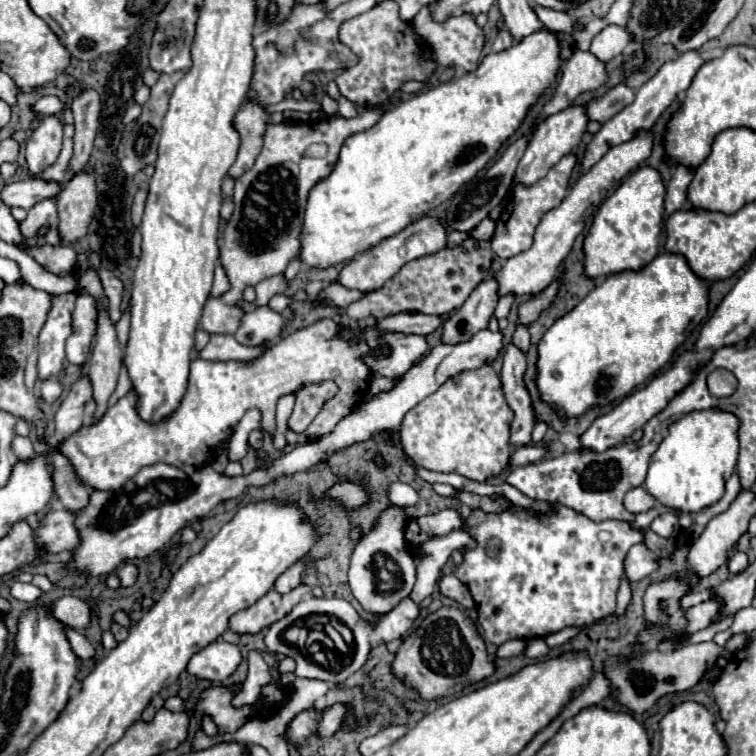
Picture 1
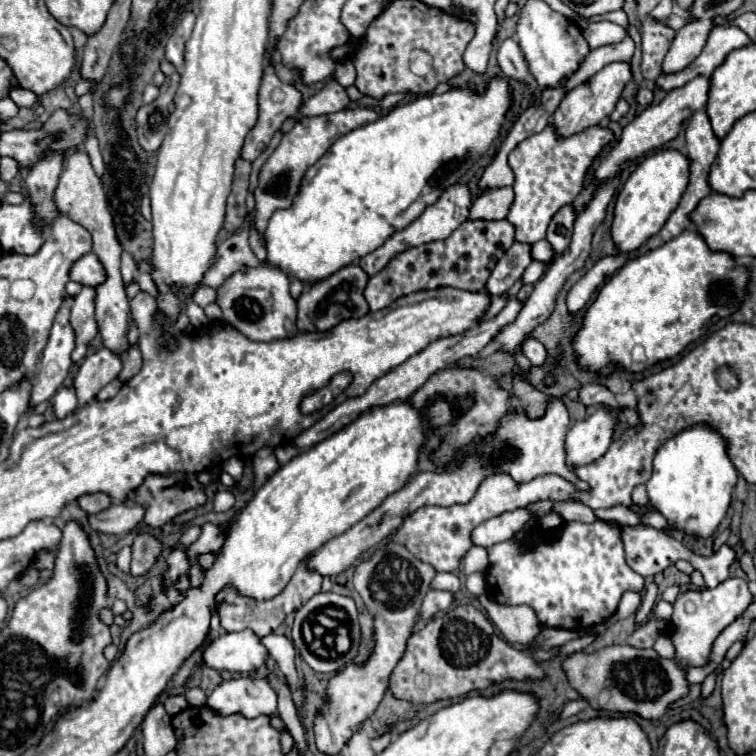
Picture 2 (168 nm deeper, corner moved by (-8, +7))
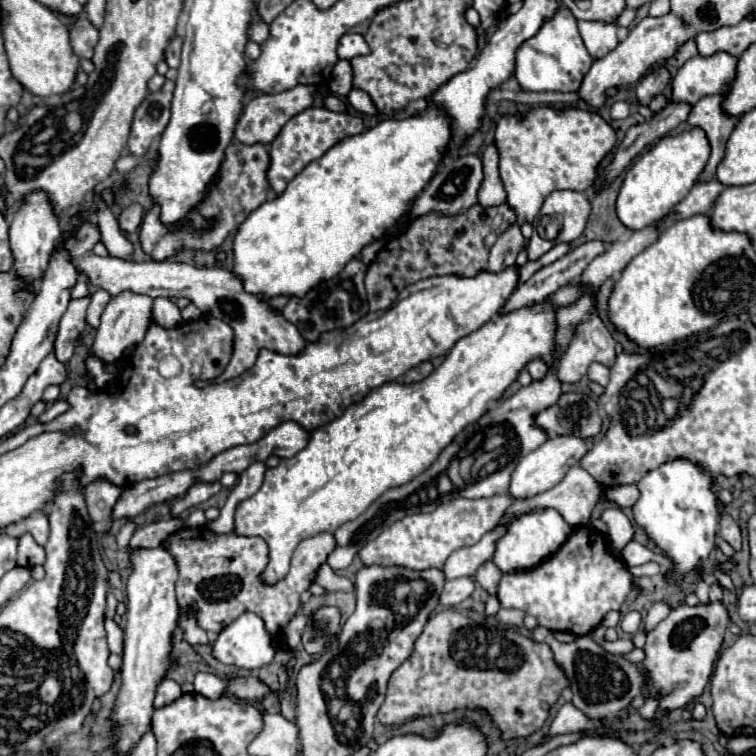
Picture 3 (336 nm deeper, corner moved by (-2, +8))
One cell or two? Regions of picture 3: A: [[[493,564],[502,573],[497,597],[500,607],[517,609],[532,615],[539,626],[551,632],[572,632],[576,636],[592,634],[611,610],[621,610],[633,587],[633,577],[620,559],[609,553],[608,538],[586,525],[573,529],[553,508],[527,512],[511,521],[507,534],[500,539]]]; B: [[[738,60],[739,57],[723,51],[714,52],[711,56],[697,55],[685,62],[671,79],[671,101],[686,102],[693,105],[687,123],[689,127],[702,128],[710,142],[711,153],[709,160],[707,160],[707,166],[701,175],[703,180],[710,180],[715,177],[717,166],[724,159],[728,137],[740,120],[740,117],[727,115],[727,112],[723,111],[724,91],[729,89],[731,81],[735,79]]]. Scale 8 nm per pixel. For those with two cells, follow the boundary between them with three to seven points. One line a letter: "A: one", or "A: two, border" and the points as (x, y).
A: two, border (573, 529), (555, 552), (533, 567), (503, 573)
B: two, border (723, 92), (704, 95), (696, 103), (692, 104)

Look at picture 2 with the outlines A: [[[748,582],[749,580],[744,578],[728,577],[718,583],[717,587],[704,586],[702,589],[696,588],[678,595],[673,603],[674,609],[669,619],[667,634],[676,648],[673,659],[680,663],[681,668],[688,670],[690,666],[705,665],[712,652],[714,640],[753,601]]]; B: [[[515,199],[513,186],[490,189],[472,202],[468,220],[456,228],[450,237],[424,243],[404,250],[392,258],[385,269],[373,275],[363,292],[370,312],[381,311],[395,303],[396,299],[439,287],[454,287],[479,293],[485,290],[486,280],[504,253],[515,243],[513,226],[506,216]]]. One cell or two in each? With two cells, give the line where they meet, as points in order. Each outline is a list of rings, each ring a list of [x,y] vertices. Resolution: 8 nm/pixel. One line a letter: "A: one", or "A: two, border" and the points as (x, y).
A: one
B: two, border (505, 219), (486, 220), (468, 220)

